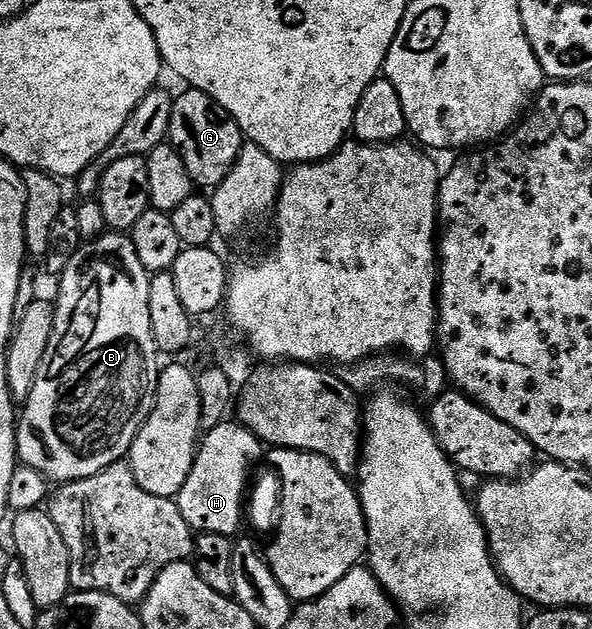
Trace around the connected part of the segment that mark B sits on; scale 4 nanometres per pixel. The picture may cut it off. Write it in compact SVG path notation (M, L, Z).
M106 233L86 242L77 250L75 257L67 265L65 272L59 276L61 283L57 287L55 298L55 329L51 333L51 345L47 345L47 353L43 357L43 365L39 369L39 377L35 377L35 389L31 389L29 400L19 411L17 421L17 457L24 466L43 473L46 479L57 485L74 483L87 477L95 477L99 472L107 470L115 463L122 462L128 456L131 445L139 433L139 429L147 421L157 396L157 382L161 376L162 364L157 363L159 352L155 345L155 333L151 329L151 305L149 304L150 272L143 269L139 262L139 253L135 253L132 238L125 233Z

